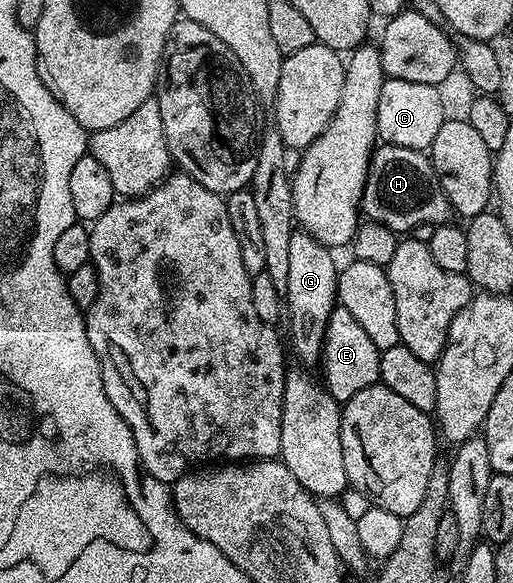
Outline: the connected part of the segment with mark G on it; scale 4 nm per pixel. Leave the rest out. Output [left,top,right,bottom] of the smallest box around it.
[284,228,340,368]

